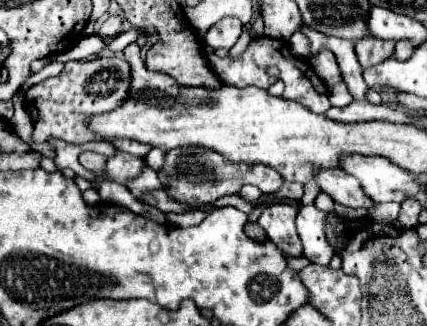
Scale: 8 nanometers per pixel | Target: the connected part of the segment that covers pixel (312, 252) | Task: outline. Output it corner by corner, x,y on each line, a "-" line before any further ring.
302,205
296,215
296,227
304,247
304,257
320,265
328,265
330,259
334,257
334,249
326,241
324,219
326,213
314,209
314,205
306,205
306,207

